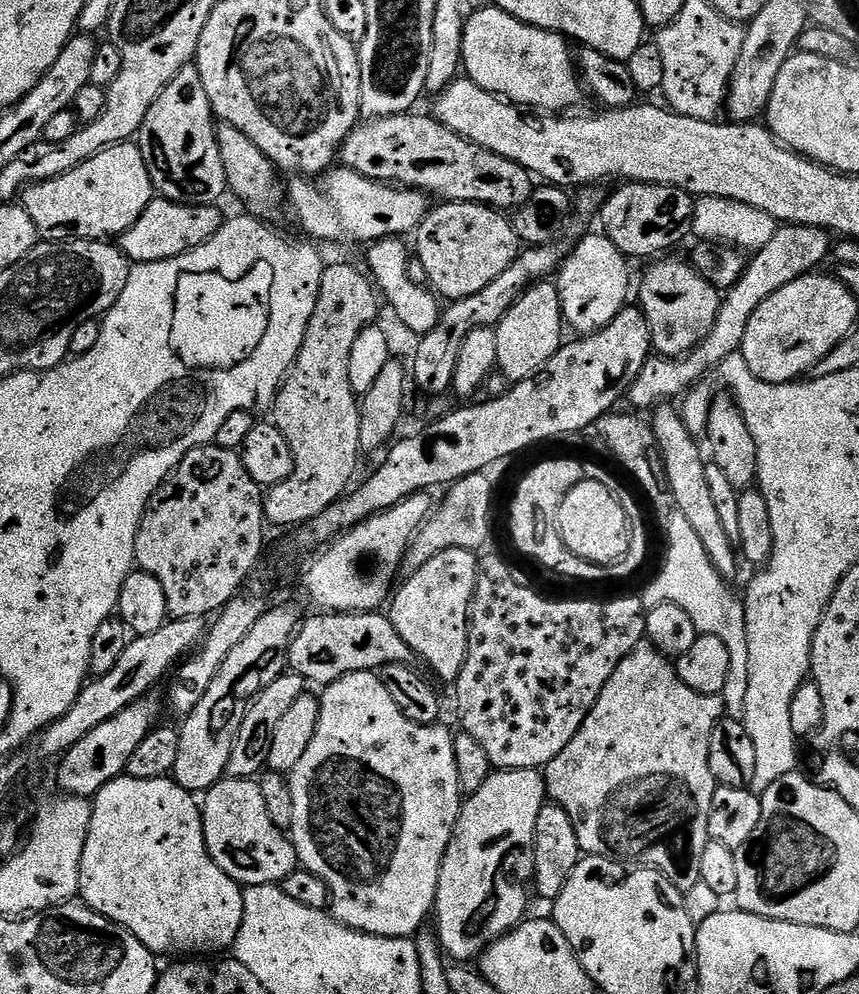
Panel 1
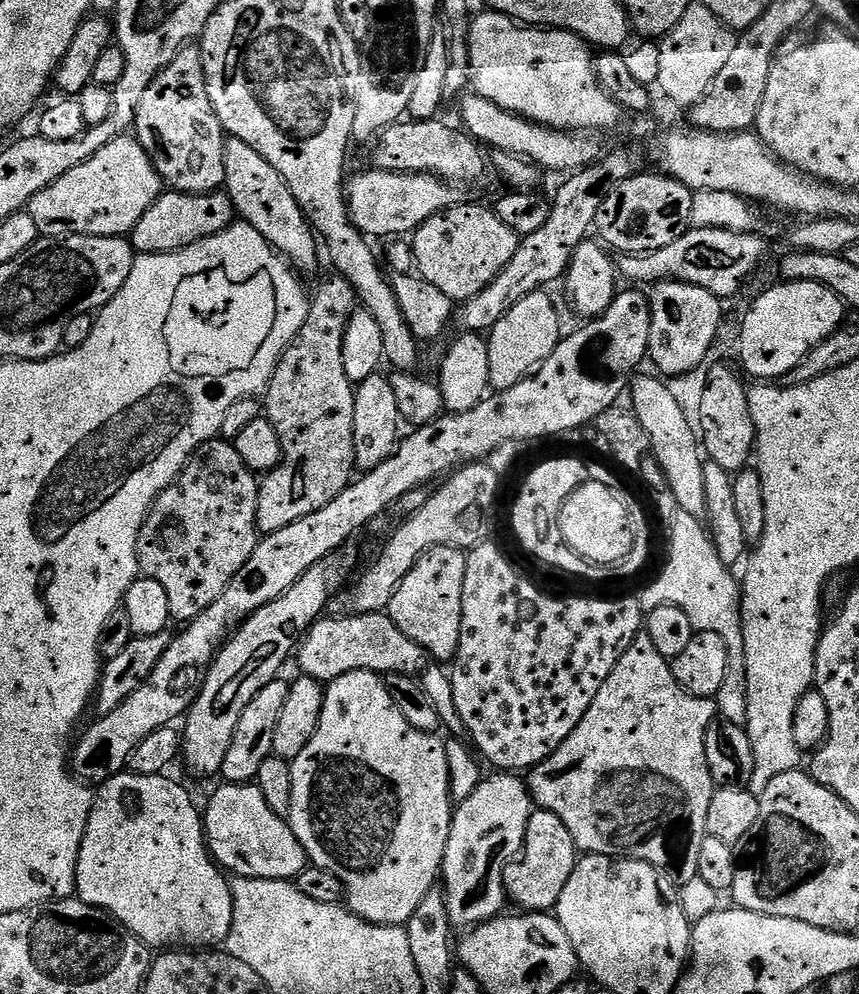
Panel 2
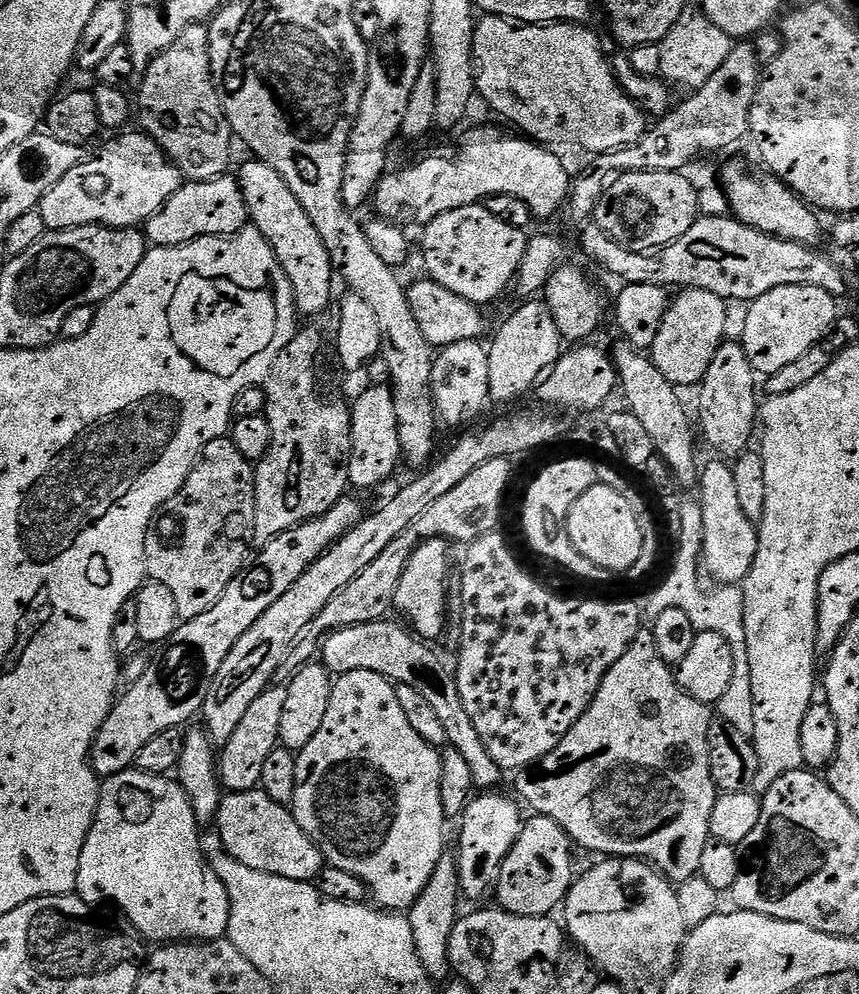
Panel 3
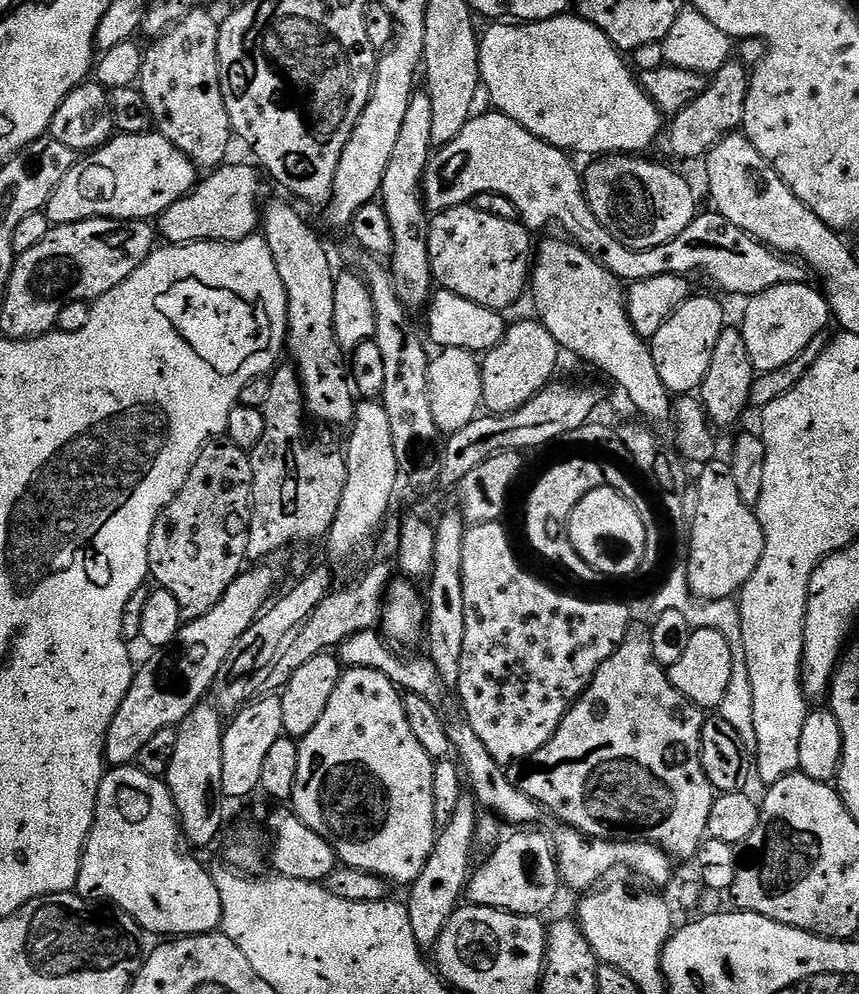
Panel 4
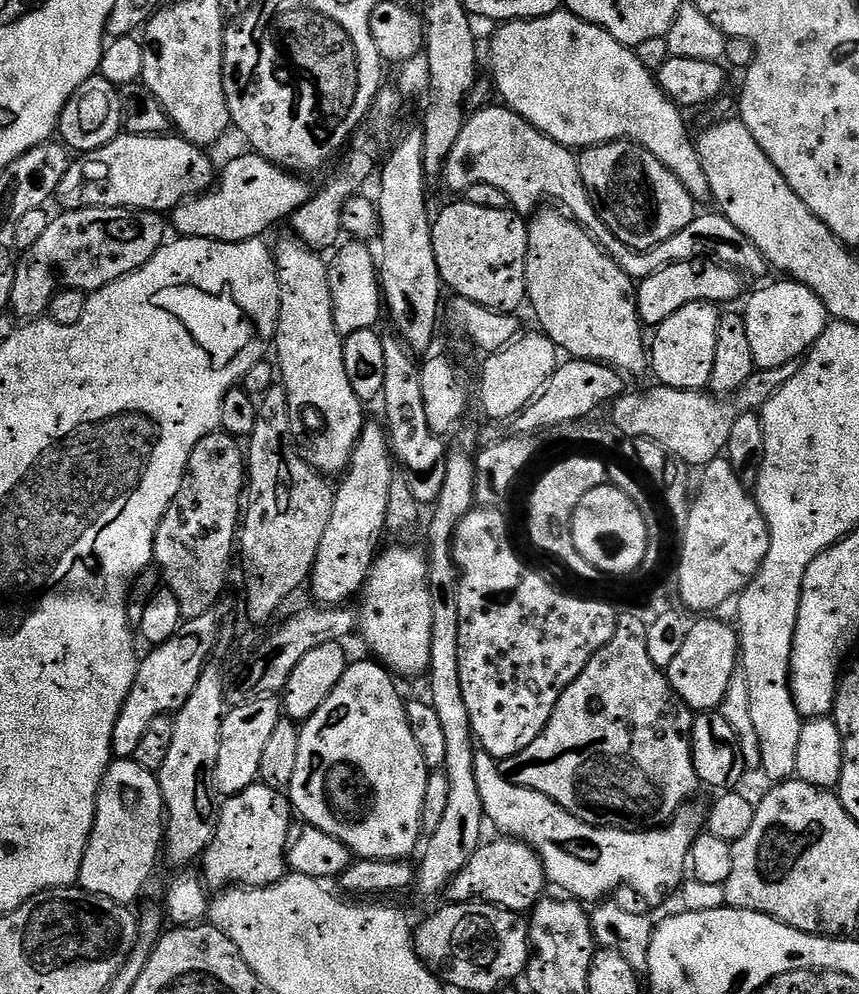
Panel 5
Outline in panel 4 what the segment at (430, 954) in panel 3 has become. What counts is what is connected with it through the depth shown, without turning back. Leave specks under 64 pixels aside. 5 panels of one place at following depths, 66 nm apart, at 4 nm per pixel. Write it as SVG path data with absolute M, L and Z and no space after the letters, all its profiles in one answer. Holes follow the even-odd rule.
M465 794L454 809L450 822L439 829L436 845L418 878L410 885L412 892L406 897L410 926L414 926L414 938L421 950L435 949L448 919L456 912L468 887L472 864L472 847L477 847L476 826L478 805L471 795Z

